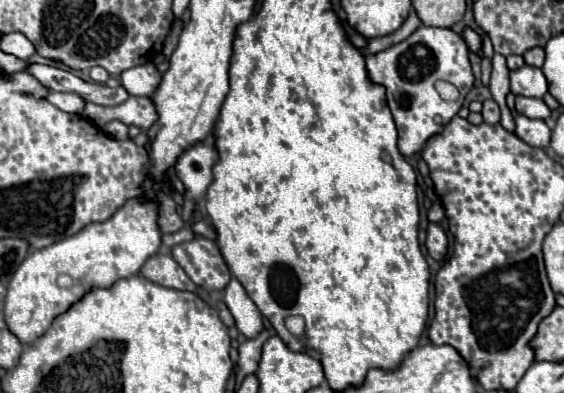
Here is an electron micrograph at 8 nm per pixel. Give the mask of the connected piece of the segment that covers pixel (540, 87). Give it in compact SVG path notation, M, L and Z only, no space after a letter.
M524 64L522 68L510 72L510 92L516 96L542 98L548 92L548 82L540 68Z

